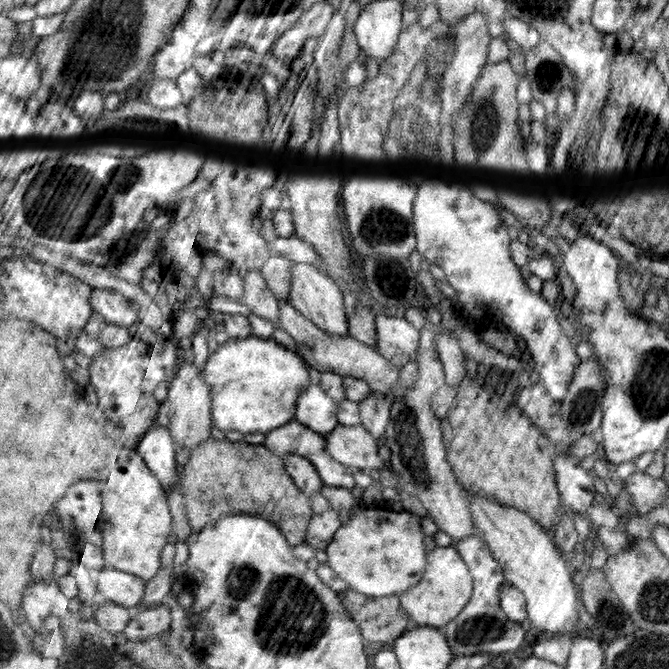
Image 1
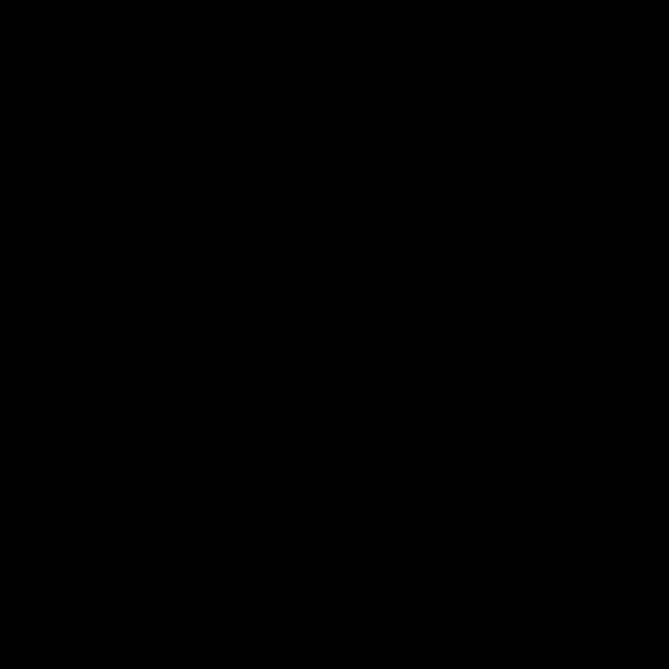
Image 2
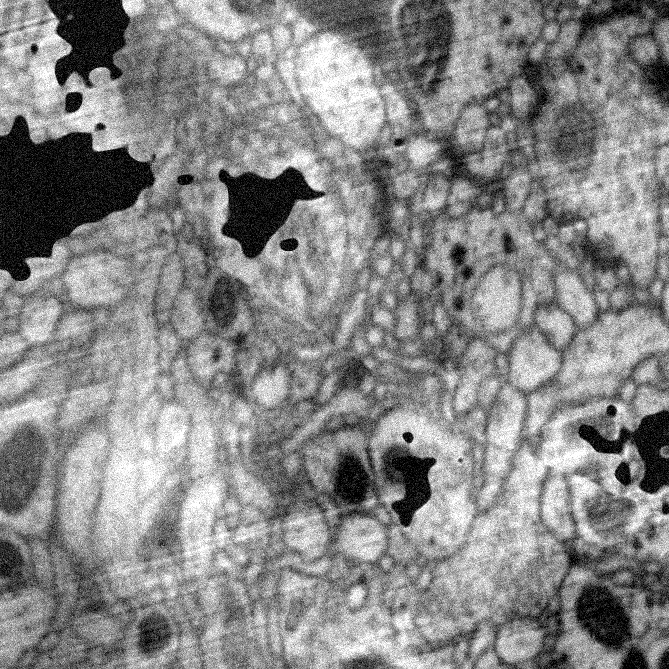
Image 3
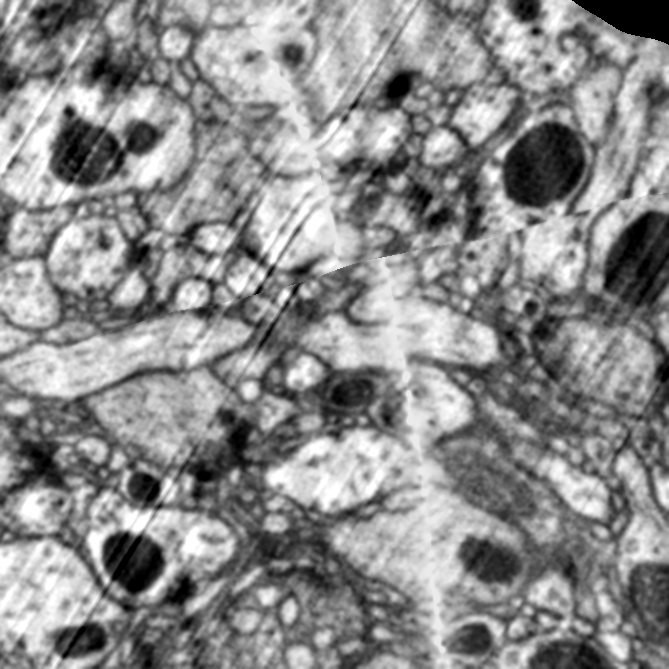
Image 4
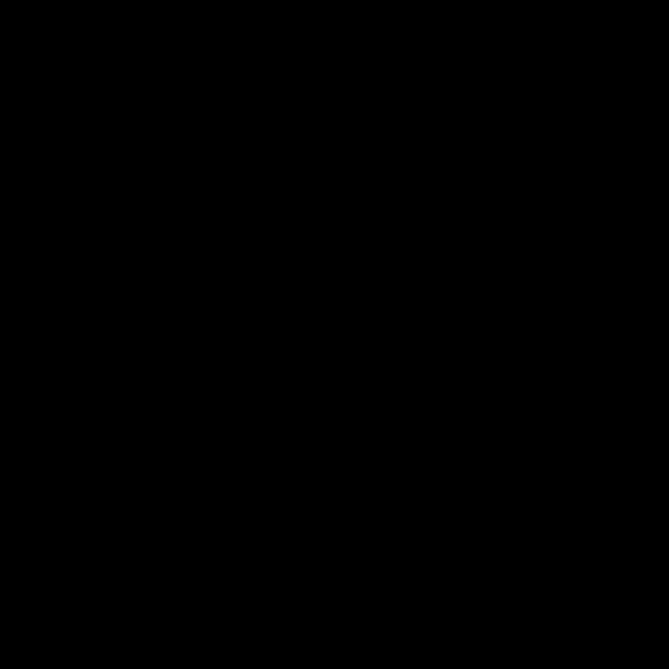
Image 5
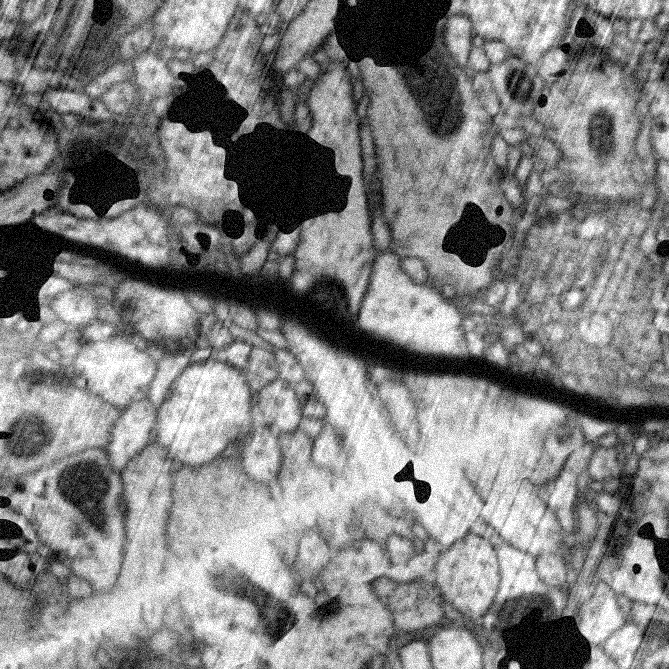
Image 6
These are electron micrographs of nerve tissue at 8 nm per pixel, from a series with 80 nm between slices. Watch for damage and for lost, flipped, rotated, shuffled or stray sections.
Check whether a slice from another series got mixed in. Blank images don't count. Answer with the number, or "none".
3

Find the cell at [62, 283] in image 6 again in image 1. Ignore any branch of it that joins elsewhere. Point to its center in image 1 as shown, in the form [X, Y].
[30, 290]

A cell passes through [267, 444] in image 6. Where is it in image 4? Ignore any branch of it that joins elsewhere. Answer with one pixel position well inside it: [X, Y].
[212, 240]

